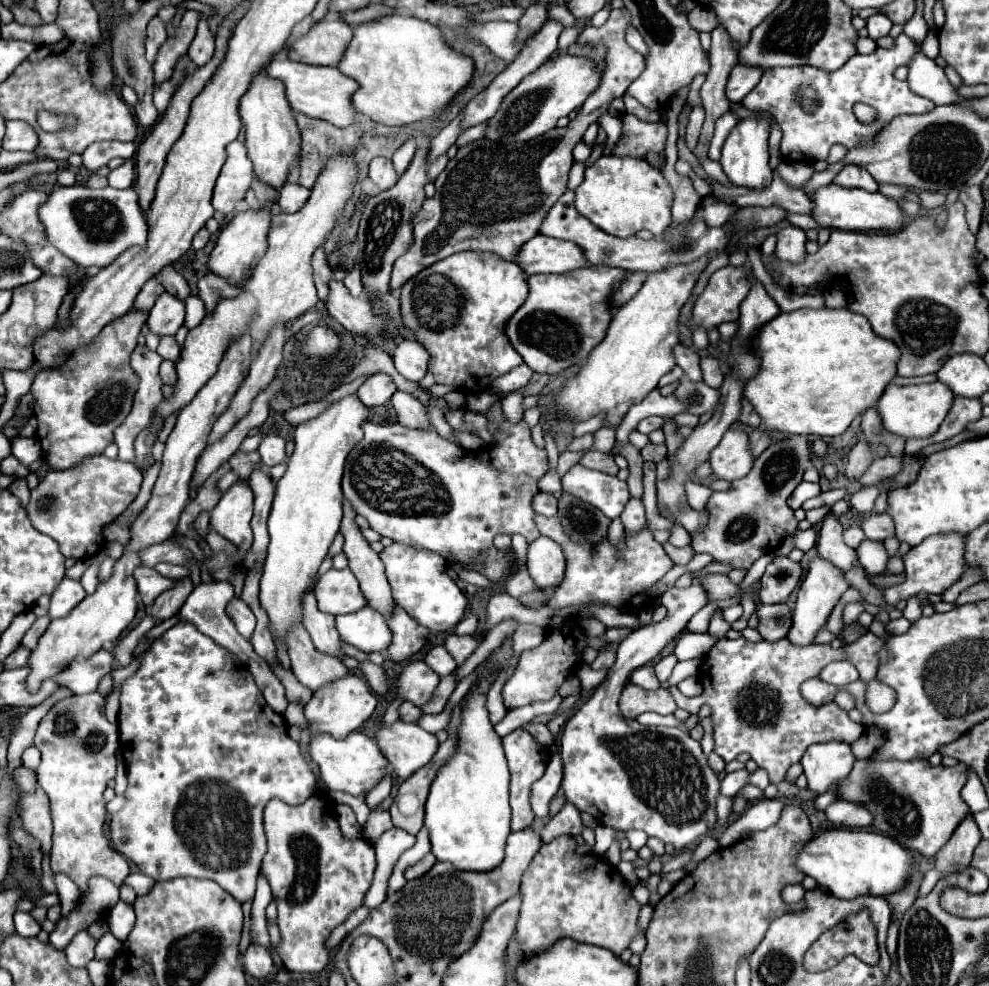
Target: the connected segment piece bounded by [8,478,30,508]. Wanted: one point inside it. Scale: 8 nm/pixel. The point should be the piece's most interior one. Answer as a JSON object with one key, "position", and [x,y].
{"position":[19,487]}

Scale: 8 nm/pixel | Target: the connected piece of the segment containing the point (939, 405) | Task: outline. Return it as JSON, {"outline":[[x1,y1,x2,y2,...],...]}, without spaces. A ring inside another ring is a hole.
{"outline":[[938,380,932,384,916,384,916,386,888,384,886,392,880,396,876,404,876,410,886,430,900,434,904,438,926,438,938,430,938,426,946,418,946,412,950,410,952,400,954,394,950,392,950,388,946,388,946,384,940,384]]}

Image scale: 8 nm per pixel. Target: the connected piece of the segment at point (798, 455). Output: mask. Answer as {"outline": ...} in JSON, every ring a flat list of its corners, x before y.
{"outline":[[790,436,790,438,782,440,782,442,770,444,754,460,754,466,752,466,752,470,750,470,748,476,744,476,740,480,734,480,726,492,714,492,708,498,708,502,704,506,704,510,708,514,708,522,706,522,706,526,702,526,690,538,690,546,694,548,694,552,706,552,714,560,730,564,732,568,744,570,744,572,748,572,750,566,760,556,776,552,782,546,784,538,790,536,790,534,794,534,794,530,798,526,798,520,794,518,794,510,788,508,786,500,794,492,794,488,802,482,802,474,804,474,804,470,806,470,808,464,810,464,810,446,808,446,808,440,804,436]]}

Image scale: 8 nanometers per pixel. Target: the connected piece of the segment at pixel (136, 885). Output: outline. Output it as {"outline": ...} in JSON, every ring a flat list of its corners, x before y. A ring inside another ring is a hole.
{"outline":[[132,872,132,874,128,874,128,876,126,876,124,884,126,884,126,886,130,886,138,896,142,896,142,894,146,894,146,892,150,892,150,890,152,890,154,880,152,880,152,878,148,878,148,876,144,876,144,874,140,874,140,872]]}

